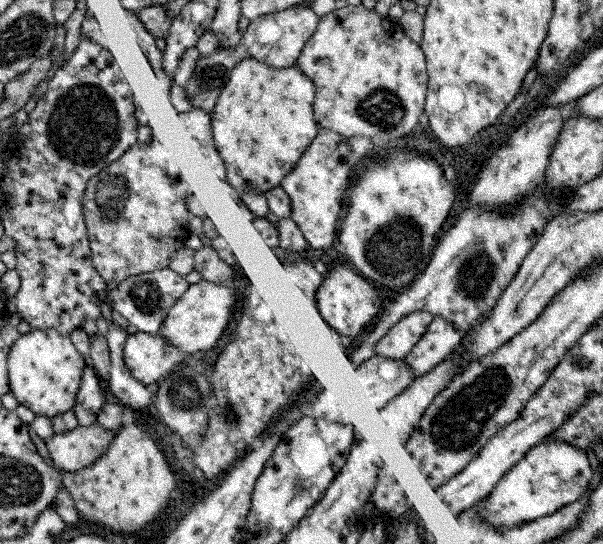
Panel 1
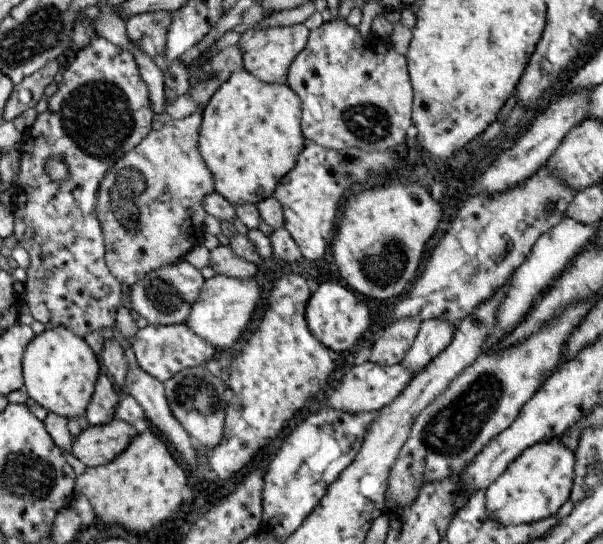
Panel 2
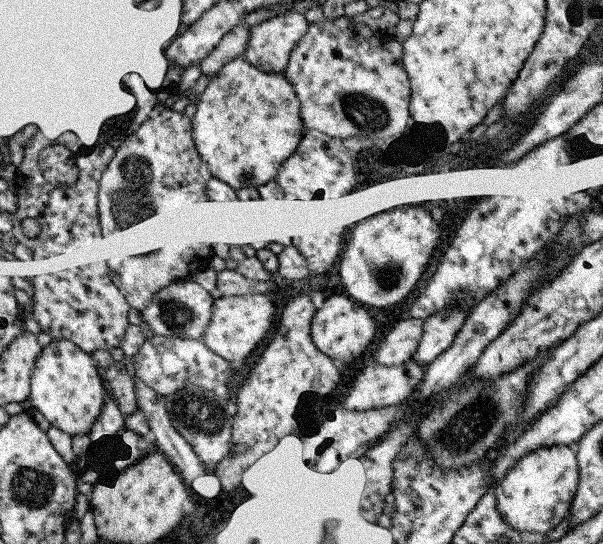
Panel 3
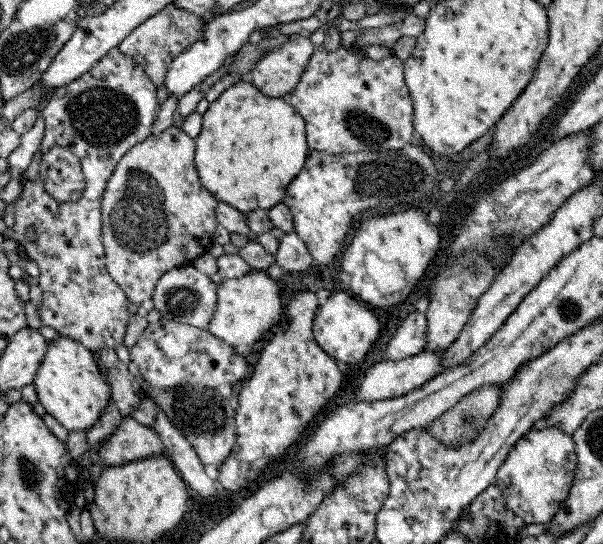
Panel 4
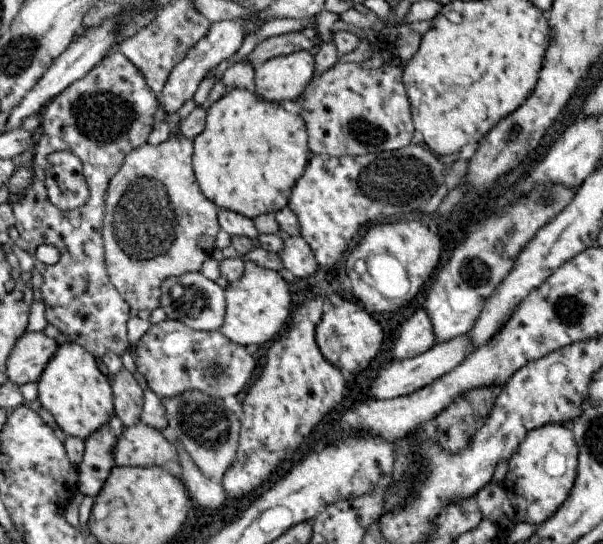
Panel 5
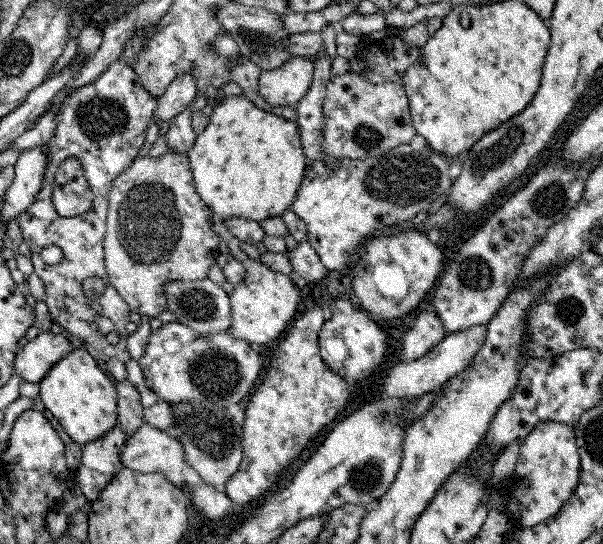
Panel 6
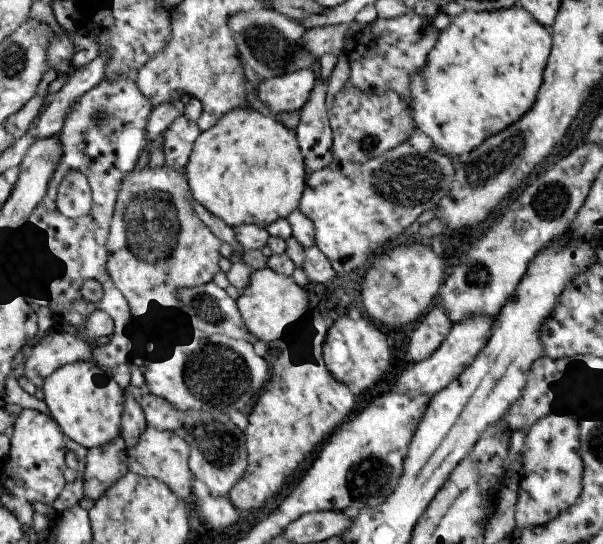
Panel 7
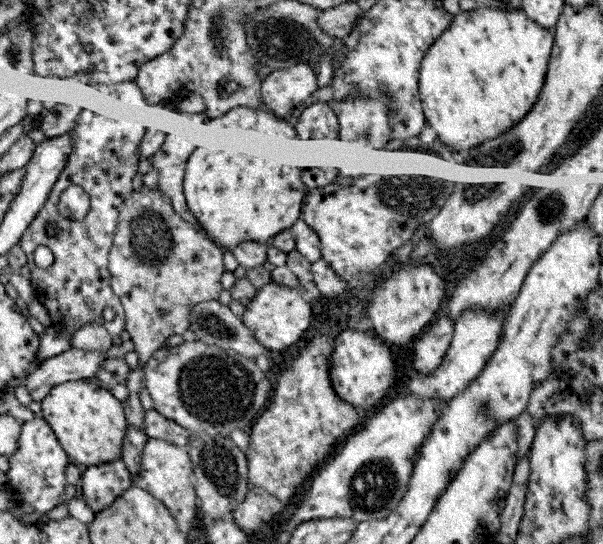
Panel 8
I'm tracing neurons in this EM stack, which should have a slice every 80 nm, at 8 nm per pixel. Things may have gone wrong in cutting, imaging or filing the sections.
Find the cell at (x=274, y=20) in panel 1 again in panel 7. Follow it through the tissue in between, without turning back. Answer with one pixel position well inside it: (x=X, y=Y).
(x=287, y=93)

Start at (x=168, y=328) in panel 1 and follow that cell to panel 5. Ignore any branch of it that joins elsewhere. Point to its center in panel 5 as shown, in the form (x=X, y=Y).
(x=257, y=305)

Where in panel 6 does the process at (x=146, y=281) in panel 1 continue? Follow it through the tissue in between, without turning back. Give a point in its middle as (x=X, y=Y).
(x=203, y=305)

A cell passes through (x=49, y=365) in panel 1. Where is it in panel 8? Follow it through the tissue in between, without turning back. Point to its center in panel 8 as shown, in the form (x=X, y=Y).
(x=89, y=423)

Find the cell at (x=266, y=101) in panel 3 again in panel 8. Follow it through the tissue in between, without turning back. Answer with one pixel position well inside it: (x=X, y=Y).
(x=244, y=187)

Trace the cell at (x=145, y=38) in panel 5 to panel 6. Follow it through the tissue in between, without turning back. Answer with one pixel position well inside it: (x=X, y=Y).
(x=182, y=43)

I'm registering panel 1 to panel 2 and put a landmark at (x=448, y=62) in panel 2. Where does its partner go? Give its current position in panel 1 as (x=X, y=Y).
(x=462, y=54)

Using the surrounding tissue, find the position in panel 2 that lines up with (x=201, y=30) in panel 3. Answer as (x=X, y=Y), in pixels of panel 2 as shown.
(x=204, y=46)

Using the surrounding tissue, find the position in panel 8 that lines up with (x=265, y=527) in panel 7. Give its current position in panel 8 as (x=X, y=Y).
(x=263, y=540)

